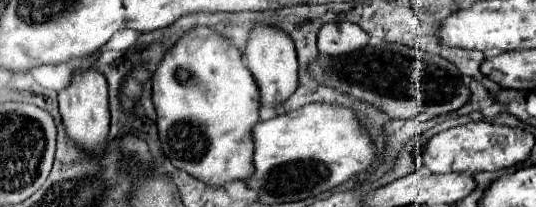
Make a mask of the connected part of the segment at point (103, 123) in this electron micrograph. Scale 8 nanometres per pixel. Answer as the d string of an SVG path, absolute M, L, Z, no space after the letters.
M95 67L75 69L71 73L69 85L59 91L59 111L69 139L73 139L75 143L79 143L81 147L95 155L103 153L109 133L109 95L107 81L101 71L97 71Z

